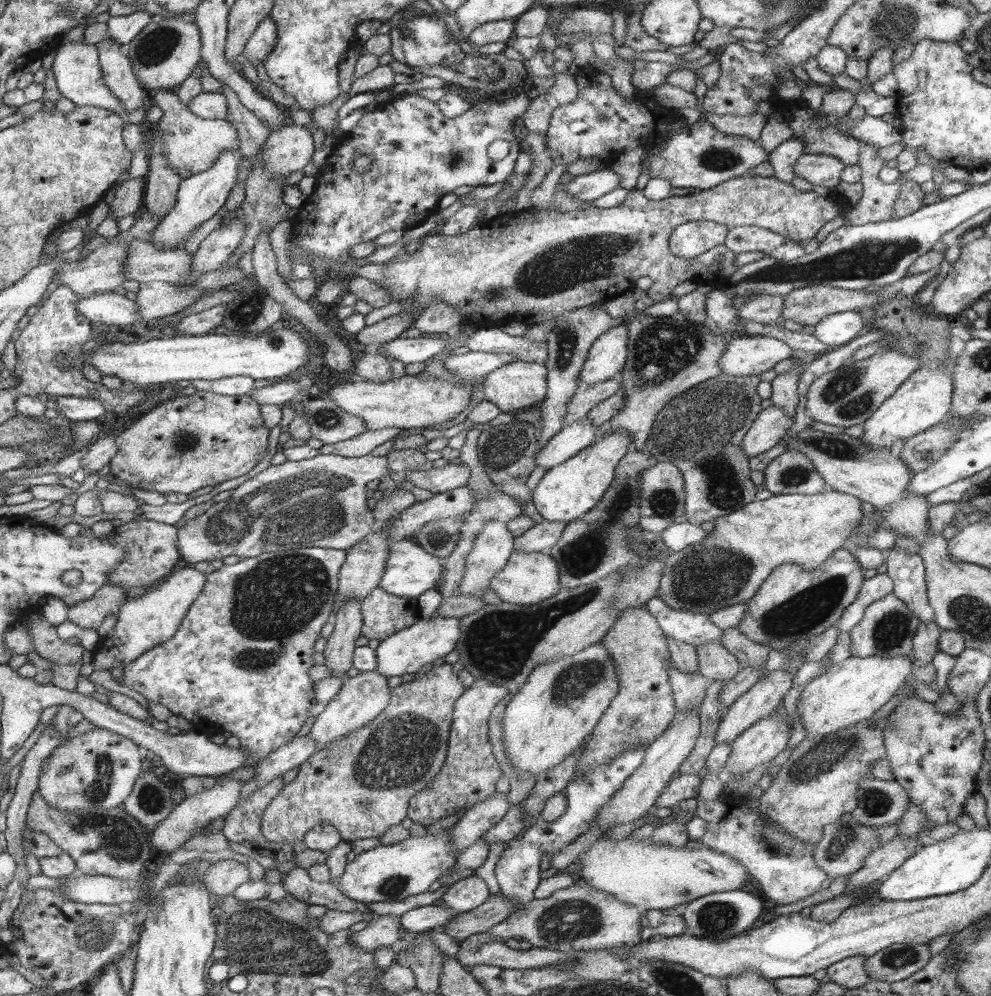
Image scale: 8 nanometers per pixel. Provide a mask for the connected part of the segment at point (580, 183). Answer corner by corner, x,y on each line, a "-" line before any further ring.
601,166
590,174
575,176
563,190
572,198
593,201
618,187
621,184
617,172

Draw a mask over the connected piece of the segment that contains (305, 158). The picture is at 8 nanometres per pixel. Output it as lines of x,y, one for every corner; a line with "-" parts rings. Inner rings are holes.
303,125
283,126
278,130
271,131
264,144
262,165
271,178
287,178
292,172
304,169
312,160
315,153
312,133

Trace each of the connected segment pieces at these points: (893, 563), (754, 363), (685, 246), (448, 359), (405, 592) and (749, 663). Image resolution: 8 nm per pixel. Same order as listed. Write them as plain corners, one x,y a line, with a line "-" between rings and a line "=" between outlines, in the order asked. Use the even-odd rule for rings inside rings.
898,547
886,551
884,573
893,581
893,595
920,619
932,622
934,609
927,597
925,565
919,555
902,553
=
744,334
734,336
726,345
718,366
722,374
758,376
790,357
788,344
782,340
764,335
=
690,221
675,228
669,248
674,256
692,259
723,246
728,234
729,228
719,222
=
469,351
460,355
446,355
443,357
443,365
453,376
462,380
483,378
493,370
503,367
509,362
518,361
515,354
492,354
491,352
=
413,539
394,541
390,545
390,556
386,560
386,572
380,586
394,596
408,596
417,599
423,592
435,588
437,580
442,577
443,560
426,552
=
735,627
722,631
721,643
733,654
739,664
746,668
758,668
772,652
770,647
754,643

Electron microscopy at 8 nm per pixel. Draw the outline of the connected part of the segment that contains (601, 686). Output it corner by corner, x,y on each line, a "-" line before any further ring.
602,642
594,644
573,654
561,656
552,662
545,662
534,668
525,686
510,698
502,717
502,740
508,762
516,771
536,777
538,774
554,768
568,758
577,748
583,746
601,722
602,715
618,694
617,665
611,659

